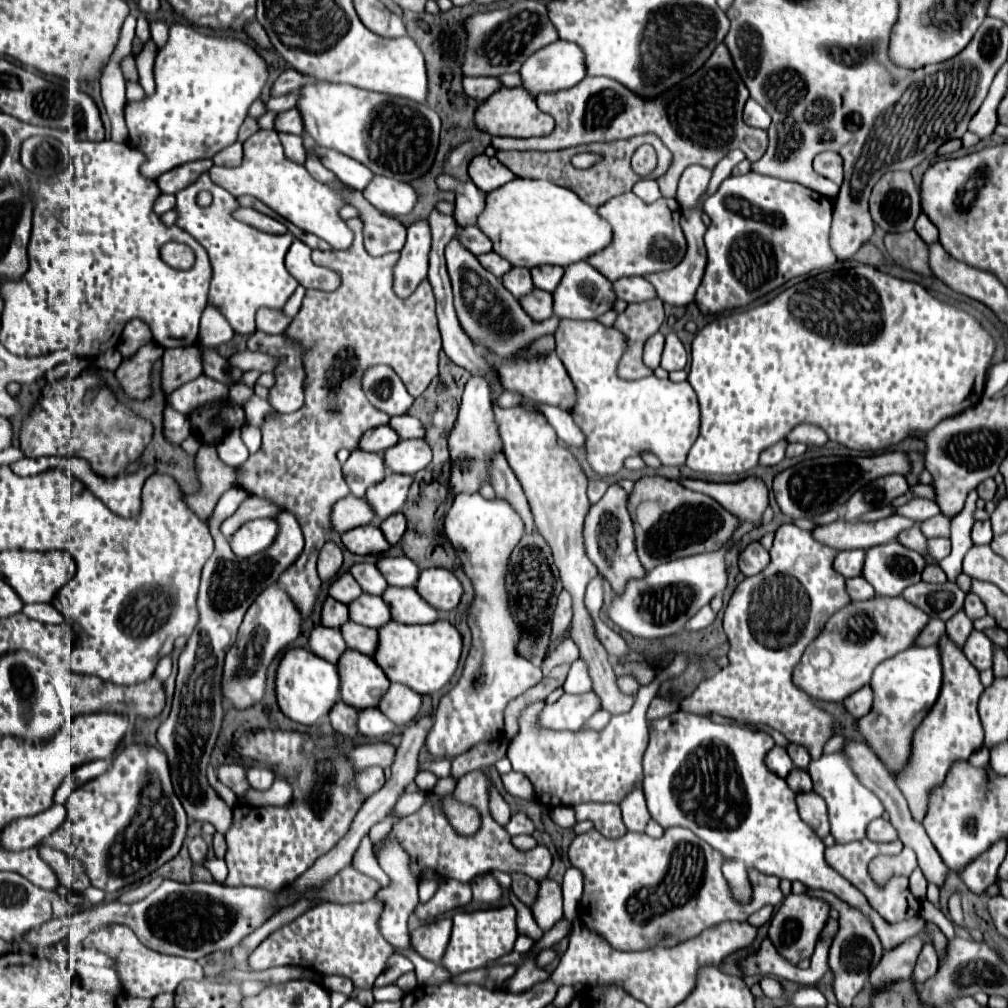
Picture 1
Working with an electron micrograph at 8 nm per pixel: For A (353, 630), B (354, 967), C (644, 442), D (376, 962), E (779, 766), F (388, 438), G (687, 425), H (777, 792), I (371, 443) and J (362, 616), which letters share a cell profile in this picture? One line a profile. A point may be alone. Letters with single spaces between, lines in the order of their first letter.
A
B D
C G
E
F I
H
J

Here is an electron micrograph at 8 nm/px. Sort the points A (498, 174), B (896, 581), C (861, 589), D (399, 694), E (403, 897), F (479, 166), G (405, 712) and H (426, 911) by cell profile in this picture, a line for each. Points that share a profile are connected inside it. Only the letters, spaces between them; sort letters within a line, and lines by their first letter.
A F
B
C
D G
E
H

